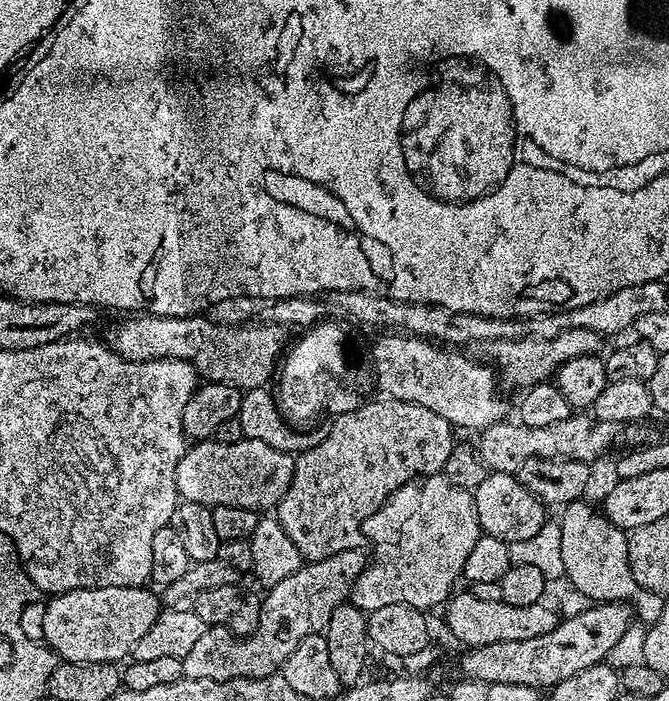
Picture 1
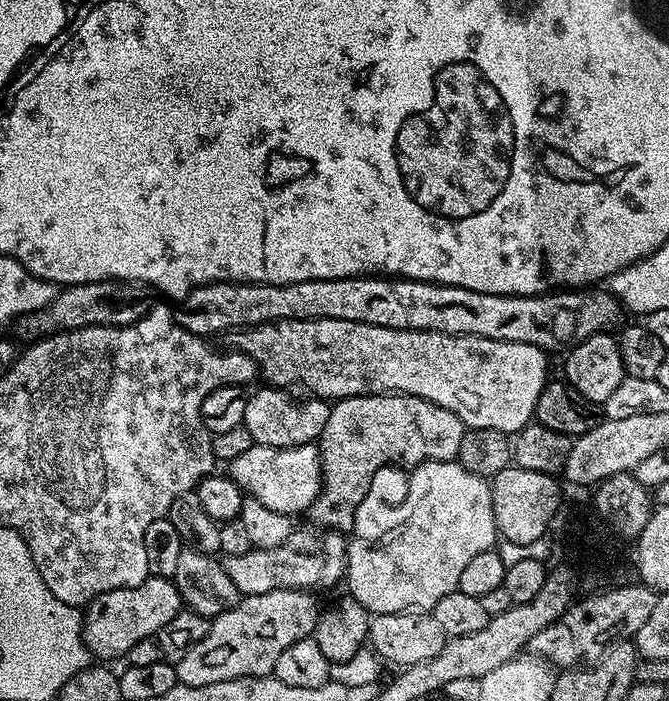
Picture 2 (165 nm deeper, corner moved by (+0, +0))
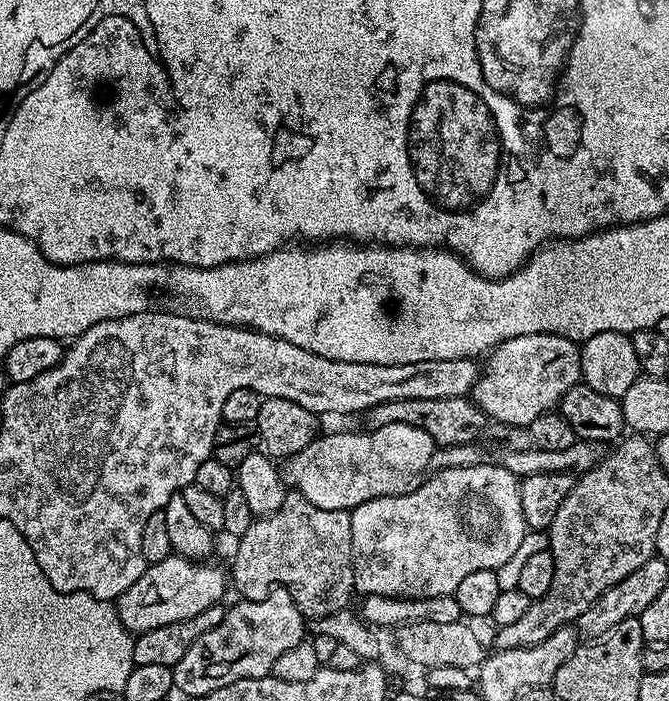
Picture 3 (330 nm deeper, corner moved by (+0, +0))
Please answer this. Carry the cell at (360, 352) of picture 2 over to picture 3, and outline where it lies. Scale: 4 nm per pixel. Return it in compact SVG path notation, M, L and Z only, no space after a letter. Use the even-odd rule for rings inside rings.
M543 332L510 338L487 353L471 399L489 421L526 426L538 414L553 411L570 386L581 383L580 350L575 340Z

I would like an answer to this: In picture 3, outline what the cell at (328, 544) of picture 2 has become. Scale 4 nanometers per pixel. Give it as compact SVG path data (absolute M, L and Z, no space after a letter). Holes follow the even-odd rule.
M298 494L285 495L282 506L274 514L253 519L250 530L235 541L236 557L232 560L230 584L237 588L245 600L265 600L273 592L285 592L298 606L298 610L309 620L347 609L354 597L354 570L352 569L352 539L350 538L351 511L322 510L314 502L306 502Z

